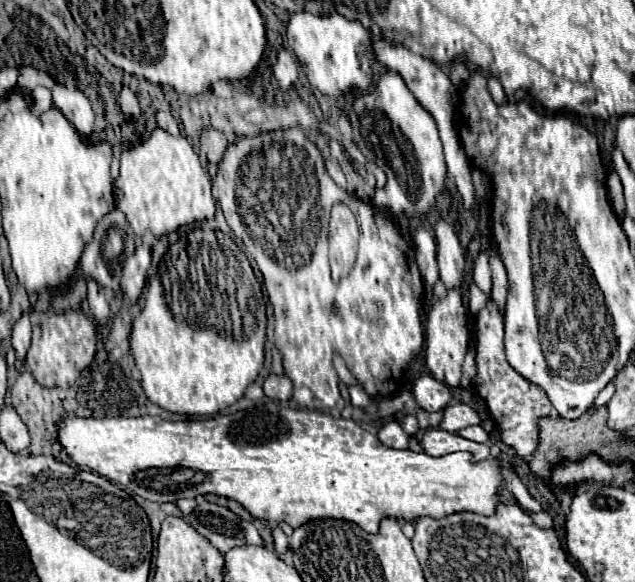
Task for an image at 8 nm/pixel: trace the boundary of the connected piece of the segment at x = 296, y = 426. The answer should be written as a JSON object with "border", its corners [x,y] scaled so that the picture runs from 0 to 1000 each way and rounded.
{"border":[[[417,686],[402,703],[310,723],[260,723],[254,716],[102,716],[93,730],[93,761],[124,802],[162,816],[175,830],[206,840],[235,861],[276,864],[288,854],[339,847],[370,857],[405,892],[417,892],[427,902],[446,895],[461,909],[496,892],[534,892],[559,899],[578,916],[594,916],[606,888],[654,895],[660,888],[691,892],[726,878],[776,885],[792,840],[786,785],[745,792],[745,782],[735,775],[679,785],[644,771],[606,768],[556,720],[524,716],[496,703],[443,699],[427,686]]]}

